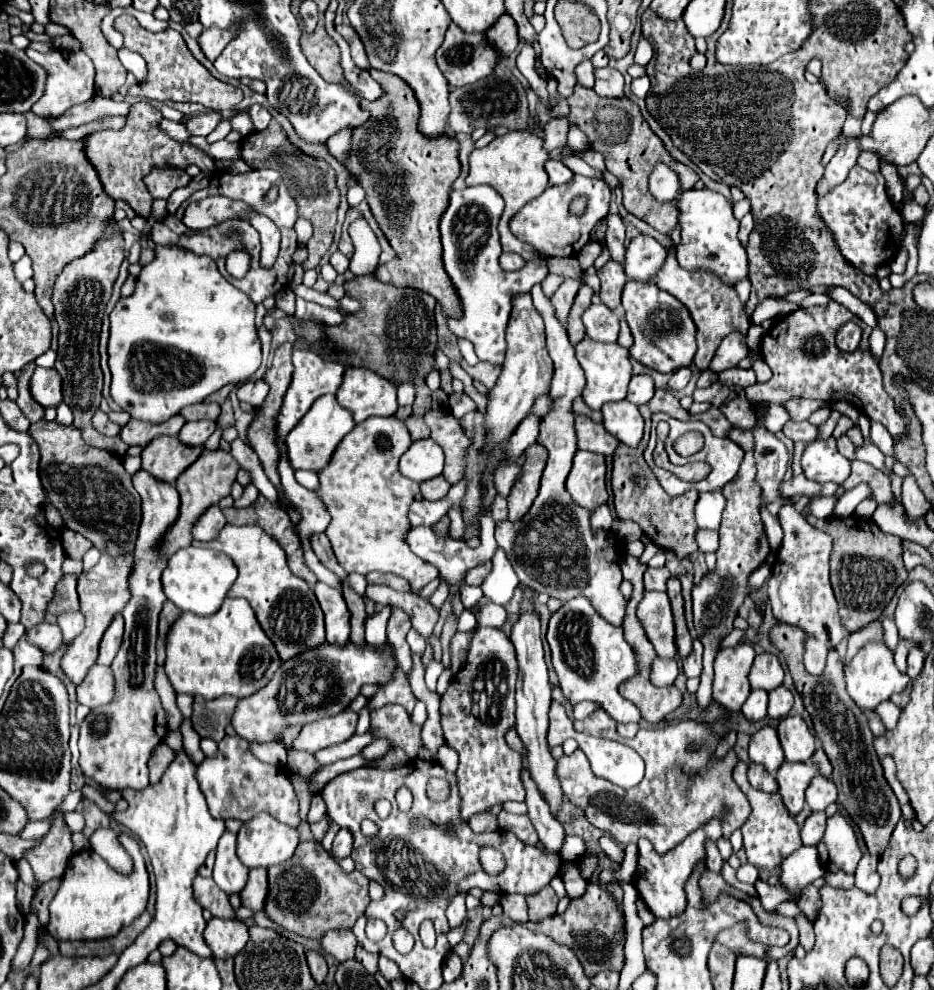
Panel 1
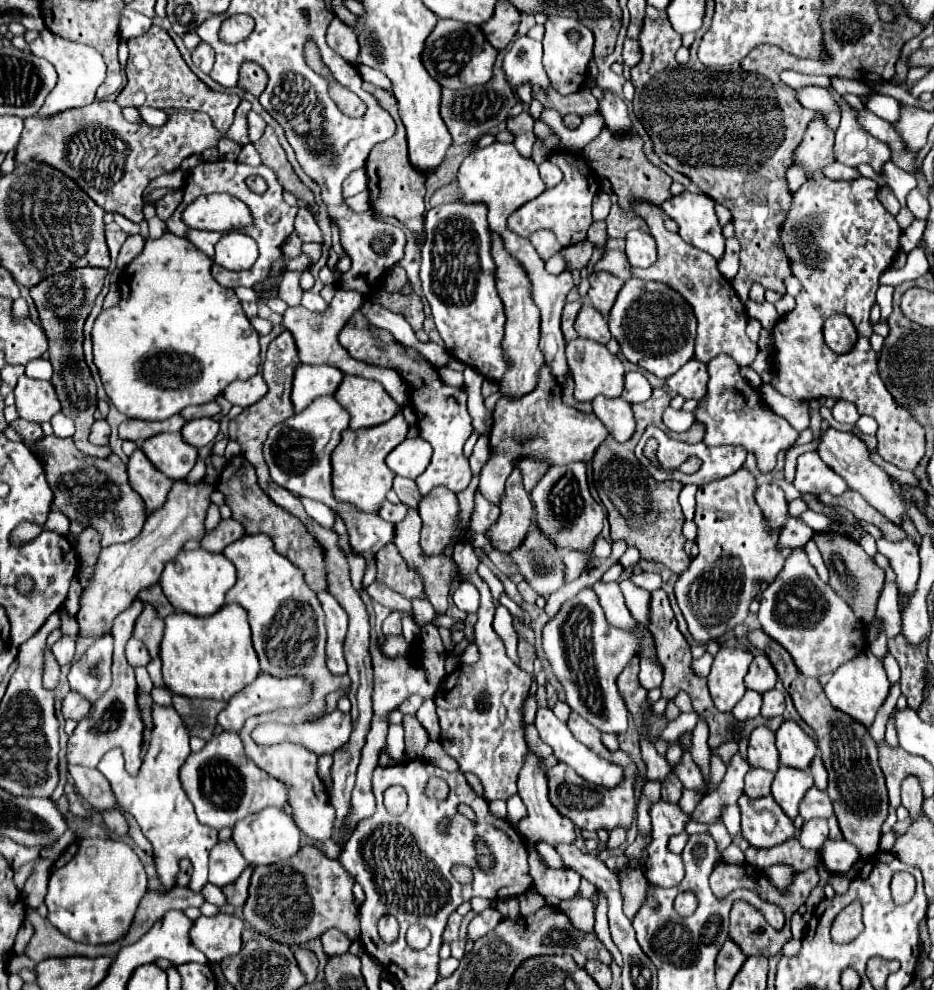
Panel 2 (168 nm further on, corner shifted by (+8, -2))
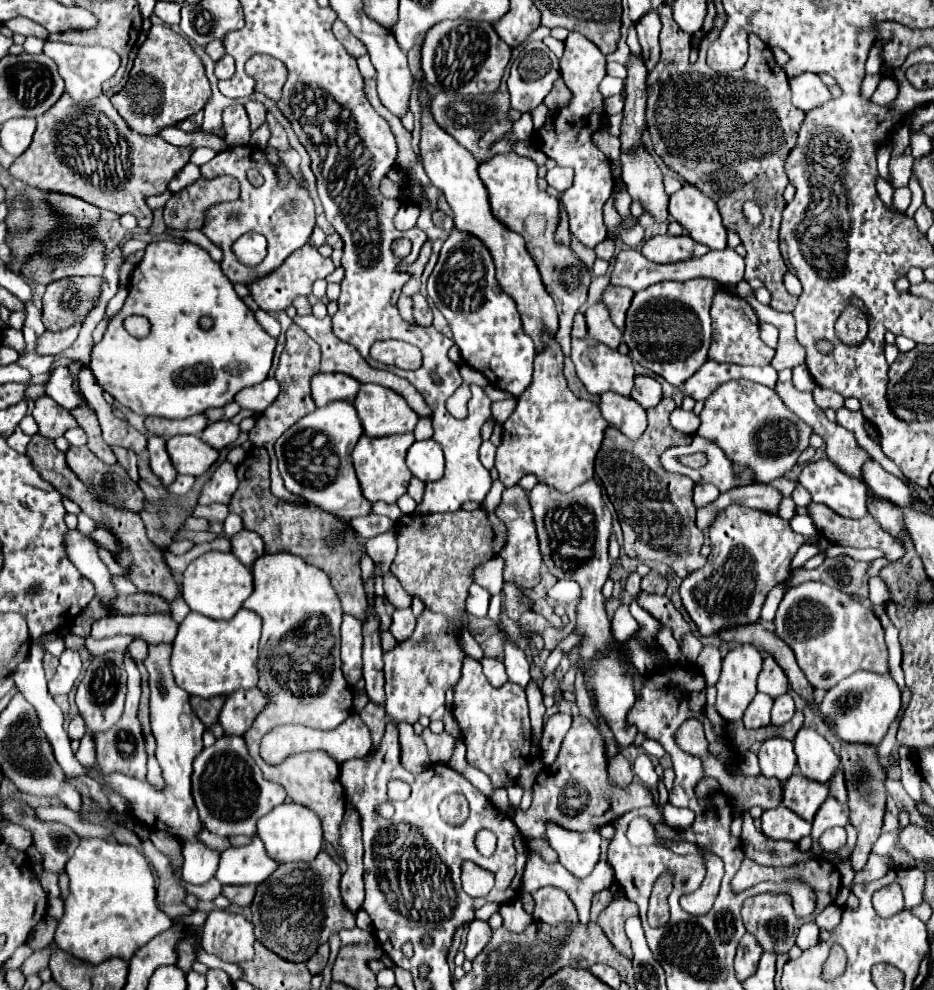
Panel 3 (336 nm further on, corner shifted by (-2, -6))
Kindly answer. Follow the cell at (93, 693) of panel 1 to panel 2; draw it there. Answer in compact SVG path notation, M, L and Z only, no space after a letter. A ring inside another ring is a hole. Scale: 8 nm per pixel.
M70 690L68 696L62 702L62 714L64 718L72 718L72 720L82 720L82 716L86 716L86 712L90 710L90 702L80 696L78 692Z

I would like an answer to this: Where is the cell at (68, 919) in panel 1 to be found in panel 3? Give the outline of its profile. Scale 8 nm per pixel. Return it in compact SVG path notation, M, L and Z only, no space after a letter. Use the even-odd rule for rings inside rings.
M82 838L66 864L70 896L54 942L74 958L100 964L112 956L130 960L154 936L172 928L172 920L156 906L156 882L148 860L134 848L100 838Z

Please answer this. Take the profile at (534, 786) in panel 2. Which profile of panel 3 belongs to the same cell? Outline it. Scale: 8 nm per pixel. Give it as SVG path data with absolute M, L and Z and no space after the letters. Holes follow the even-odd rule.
M548 826L548 842L558 852L560 864L576 878L586 878L600 860L600 834L598 832L568 832Z

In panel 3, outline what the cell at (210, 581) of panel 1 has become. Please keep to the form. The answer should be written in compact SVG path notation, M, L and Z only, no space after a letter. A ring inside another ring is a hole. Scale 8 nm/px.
M206 552L192 560L182 574L182 592L190 610L216 620L232 618L242 608L244 600L252 594L252 590L252 570L246 568L232 552Z

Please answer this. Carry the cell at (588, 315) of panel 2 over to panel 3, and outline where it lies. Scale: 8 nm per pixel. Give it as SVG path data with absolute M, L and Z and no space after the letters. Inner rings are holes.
M600 300L598 304L590 306L586 312L586 324L588 324L588 336L610 346L610 348L618 348L620 340L622 340L622 332L612 324L610 314L606 304Z

